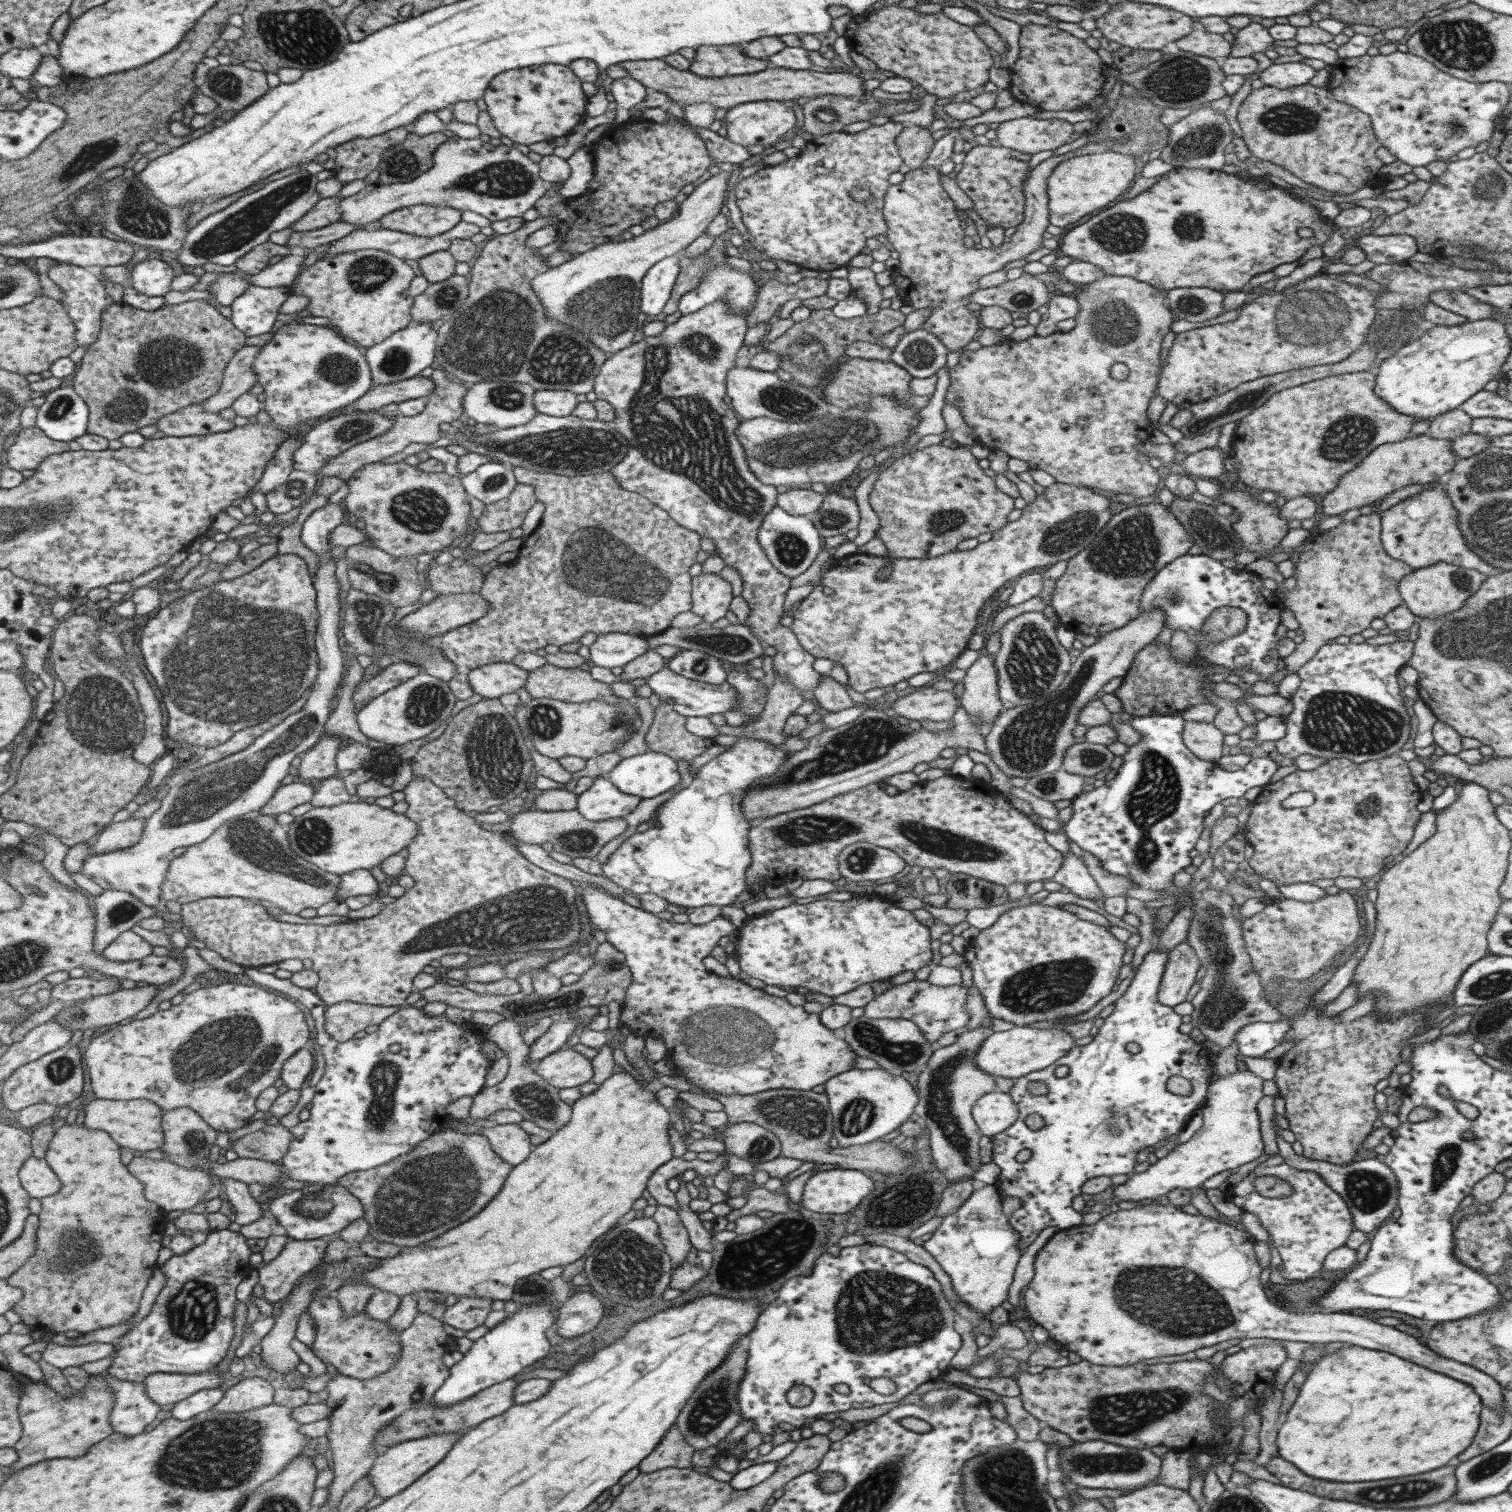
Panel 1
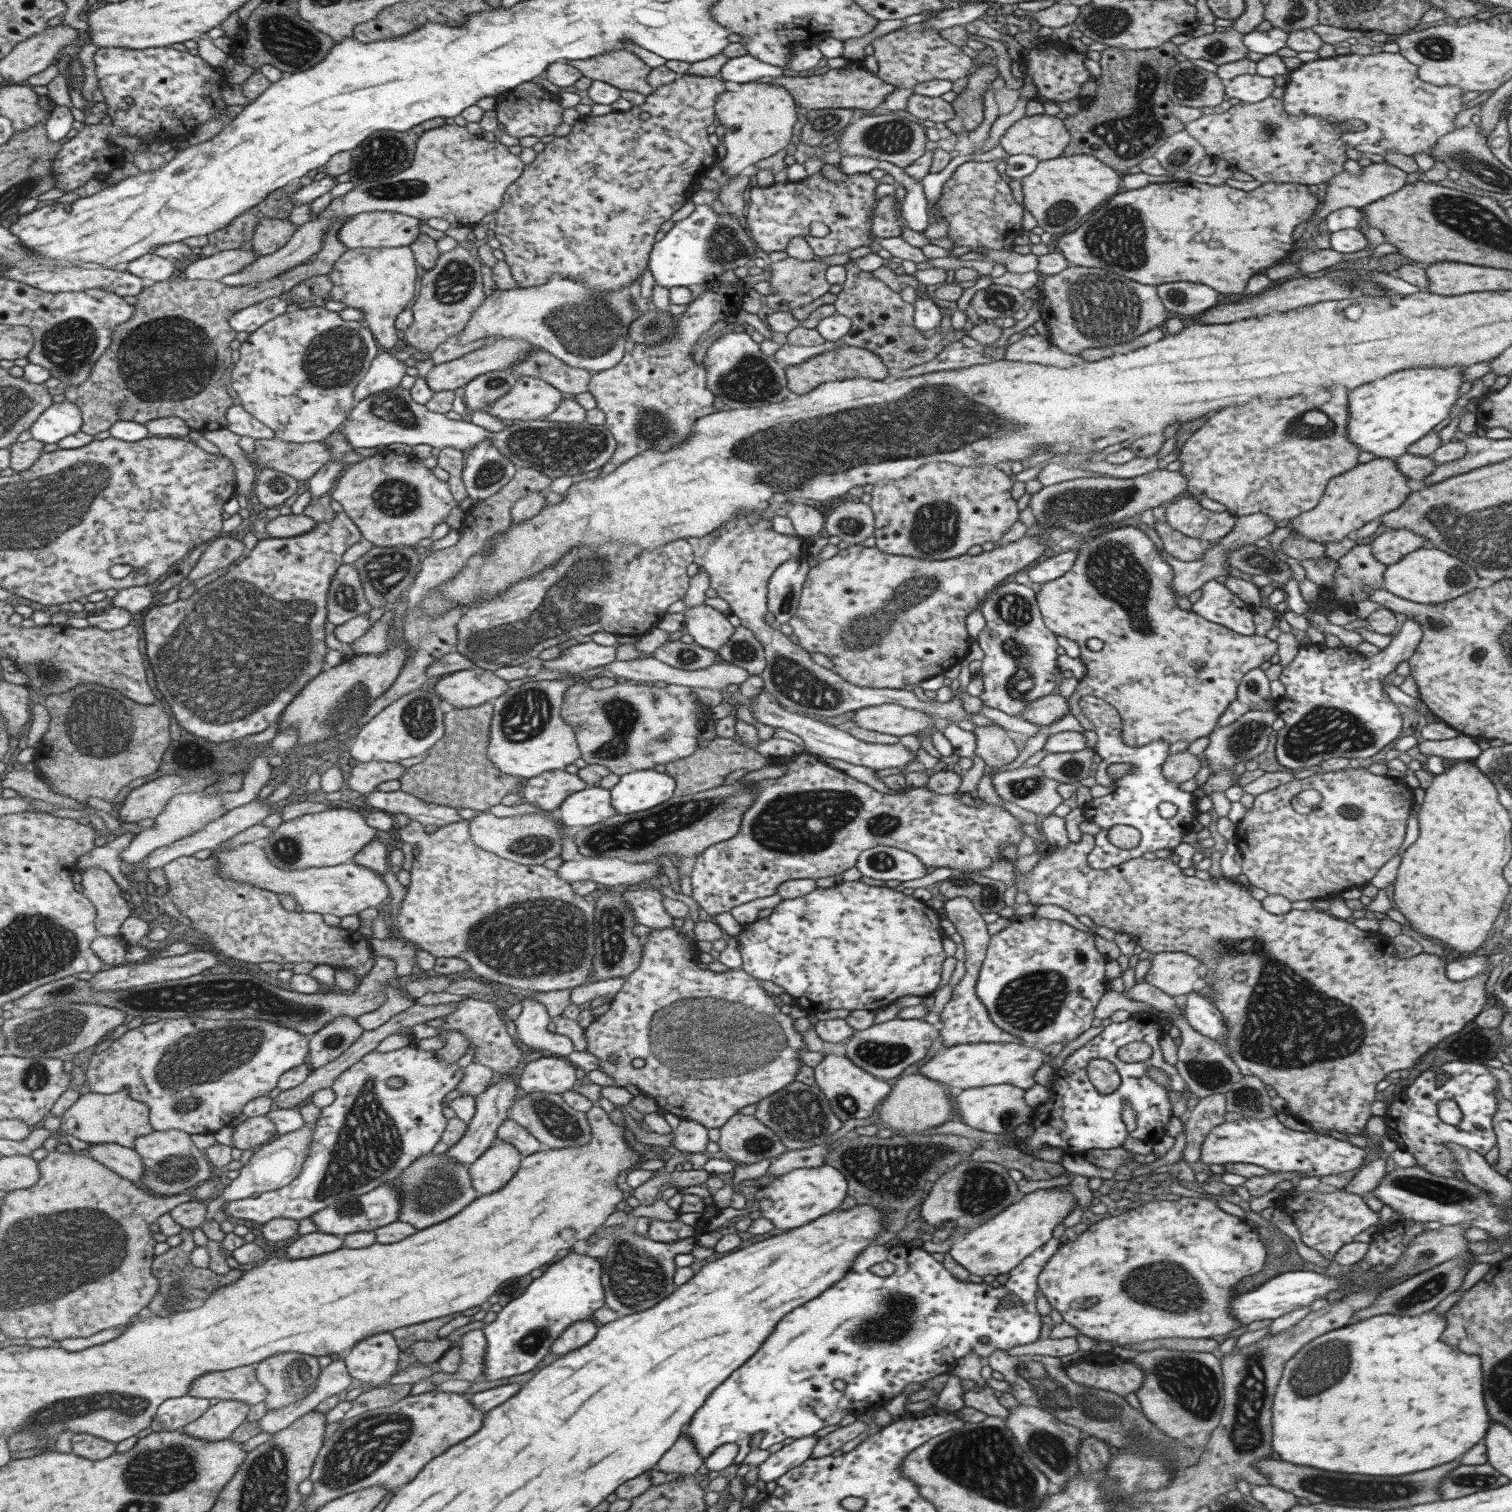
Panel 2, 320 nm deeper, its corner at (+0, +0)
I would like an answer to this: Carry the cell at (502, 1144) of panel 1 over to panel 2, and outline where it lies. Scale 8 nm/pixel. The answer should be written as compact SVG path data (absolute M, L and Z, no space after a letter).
M501 1140L501 1144L489 1146L485 1152L473 1161L469 1168L471 1188L477 1197L489 1195L509 1183L509 1179L516 1174L522 1155Z

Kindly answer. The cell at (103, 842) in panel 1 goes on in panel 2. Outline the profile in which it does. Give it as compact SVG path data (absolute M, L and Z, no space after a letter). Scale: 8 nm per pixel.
M89 867L81 875L83 893L97 907L96 929L100 935L120 936L122 924L131 916L132 905L121 897L119 884L101 868Z

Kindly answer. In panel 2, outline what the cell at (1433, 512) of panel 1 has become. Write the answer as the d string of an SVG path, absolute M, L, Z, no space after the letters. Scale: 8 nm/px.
M1406 528L1383 529L1371 545L1373 558L1381 564L1390 565L1402 559L1402 556L1423 548L1423 536L1417 536Z

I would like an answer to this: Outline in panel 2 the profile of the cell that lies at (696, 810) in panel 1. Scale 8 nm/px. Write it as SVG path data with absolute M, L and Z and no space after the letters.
M585 856L563 861L556 870L556 876L565 882L591 880L597 884L612 887L633 887L643 878L655 878L660 873L658 862L637 862L631 864L614 856L603 858Z

